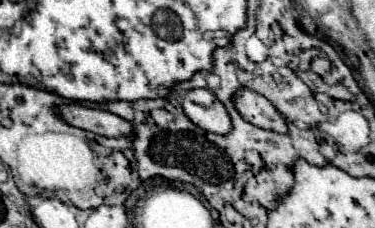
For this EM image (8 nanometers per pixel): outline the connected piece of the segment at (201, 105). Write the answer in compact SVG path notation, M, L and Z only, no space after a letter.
M209 89L187 91L183 95L181 103L183 103L187 117L201 129L205 129L209 133L217 133L217 135L231 133L231 127L233 127L231 117L229 117L225 105L221 105L221 101L217 101L213 91L209 91Z

